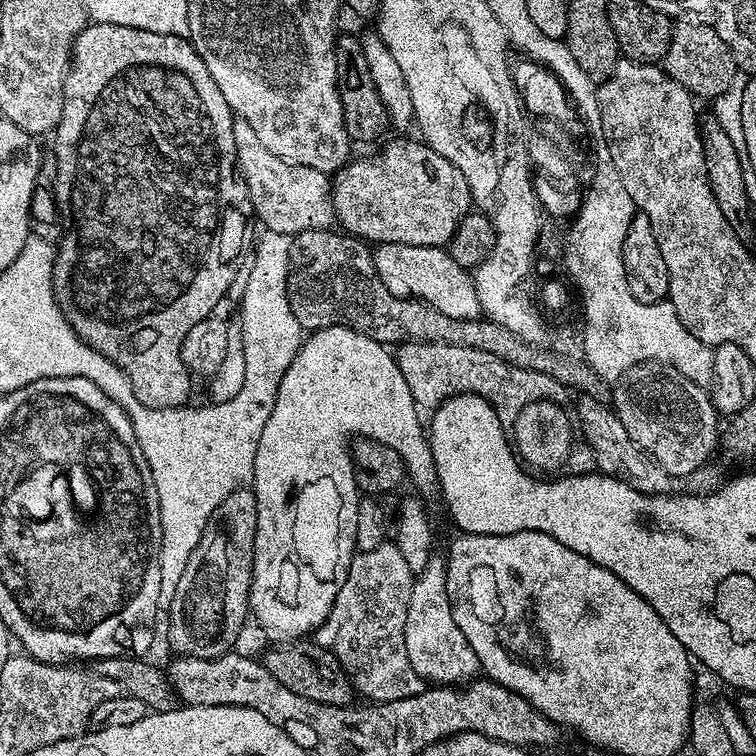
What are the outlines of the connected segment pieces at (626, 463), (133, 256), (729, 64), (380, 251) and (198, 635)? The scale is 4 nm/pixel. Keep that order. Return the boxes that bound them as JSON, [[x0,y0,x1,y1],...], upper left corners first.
[[579,401,673,496],[52,22,254,408],[662,22,738,98],[372,244,482,320],[168,487,258,660]]

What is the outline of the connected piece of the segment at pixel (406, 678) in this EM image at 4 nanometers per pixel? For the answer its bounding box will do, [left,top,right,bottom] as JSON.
[314,542,426,704]

